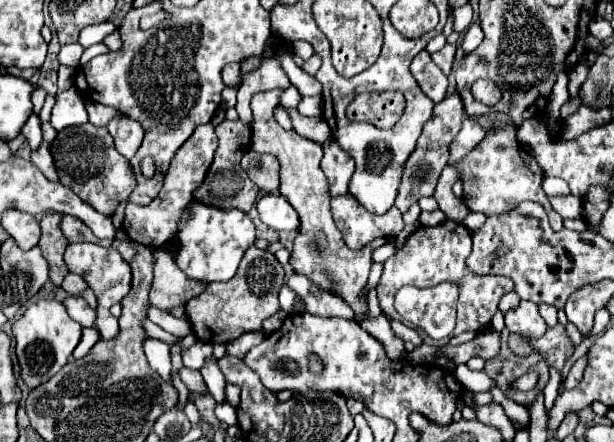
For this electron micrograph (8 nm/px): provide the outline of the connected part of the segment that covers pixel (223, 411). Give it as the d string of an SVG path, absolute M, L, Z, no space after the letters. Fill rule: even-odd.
M218 403L215 407L214 412L219 421L222 421L229 426L238 424L236 409L234 408L233 410L233 408L229 404Z

